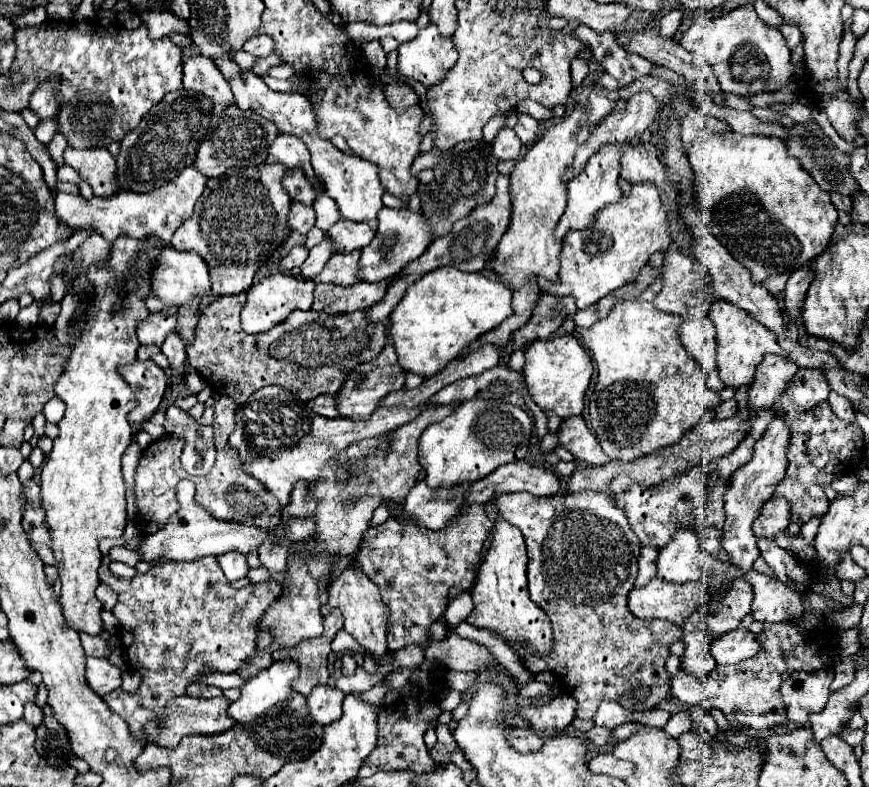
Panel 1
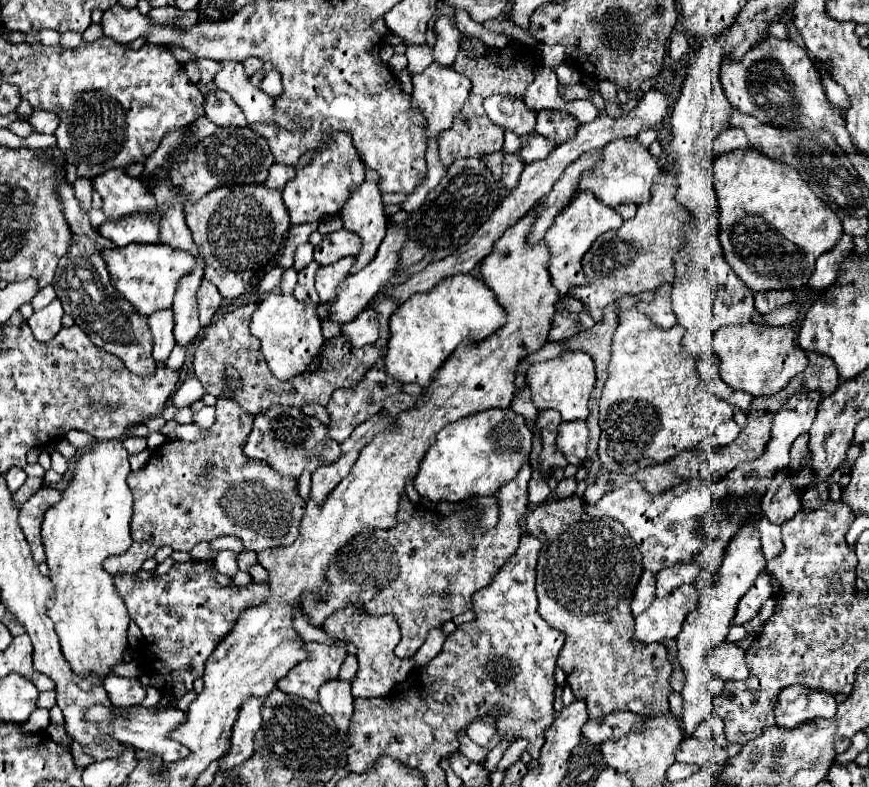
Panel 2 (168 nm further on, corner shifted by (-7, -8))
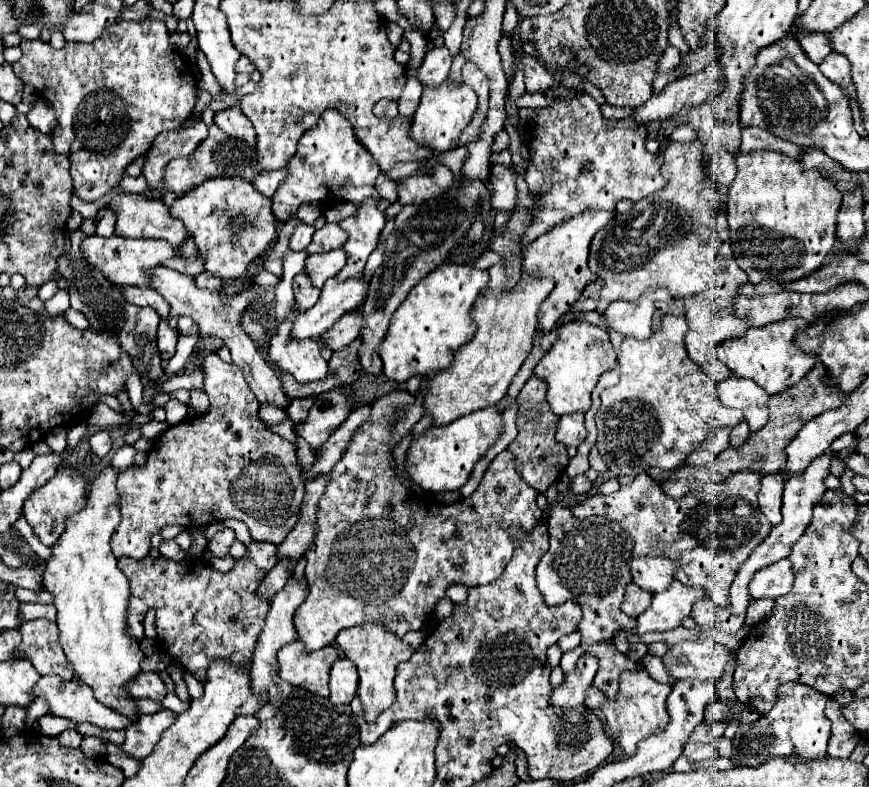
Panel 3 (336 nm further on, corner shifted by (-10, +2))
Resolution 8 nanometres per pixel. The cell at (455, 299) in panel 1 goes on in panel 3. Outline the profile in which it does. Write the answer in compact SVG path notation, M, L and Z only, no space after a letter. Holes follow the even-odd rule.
M444 261L434 273L428 273L396 309L390 329L378 347L384 375L392 381L404 383L414 375L430 377L430 373L446 369L454 349L466 345L474 335L468 313L486 285L488 271L480 271L472 265L450 265L450 261Z

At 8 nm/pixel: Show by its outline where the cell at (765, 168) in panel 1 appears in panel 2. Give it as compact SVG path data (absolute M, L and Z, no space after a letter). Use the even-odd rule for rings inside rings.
M731 151L723 157L717 157L713 163L715 169L715 191L719 197L719 207L721 207L721 217L719 217L719 239L723 245L723 255L725 261L731 265L731 269L737 273L737 277L749 285L753 291L773 291L773 289L789 289L789 291L797 291L803 285L807 285L807 279L811 277L811 271L815 271L815 259L819 255L823 255L825 251L829 251L839 237L843 235L843 227L841 227L841 219L829 209L827 203L823 203L807 185L807 181L803 181L803 177L799 175L799 171L795 171L795 167L787 167L785 163L775 163L773 159L767 159L767 155L759 153L759 151Z

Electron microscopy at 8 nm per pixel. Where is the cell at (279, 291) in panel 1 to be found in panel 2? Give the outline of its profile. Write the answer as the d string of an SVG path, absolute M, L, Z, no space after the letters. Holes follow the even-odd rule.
M279 291L269 293L253 313L251 333L261 341L261 351L267 359L269 369L281 381L311 373L319 365L321 357L321 323L315 313L317 305L299 303L293 295L283 295Z

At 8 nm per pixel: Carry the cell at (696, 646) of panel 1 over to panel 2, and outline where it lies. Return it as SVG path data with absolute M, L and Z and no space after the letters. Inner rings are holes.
M759 511L755 513L755 519L745 523L741 527L741 531L735 535L735 539L731 541L731 545L727 549L727 555L723 559L723 565L719 569L719 583L715 587L711 587L711 589L701 589L699 591L701 599L699 599L697 608L687 615L687 619L683 623L683 631L675 639L677 649L679 649L677 657L679 657L679 663L681 663L681 667L685 671L685 677L687 677L685 687L681 691L681 697L683 697L683 733L685 733L685 737L691 737L693 731L697 729L697 725L707 719L707 715L713 711L713 699L719 697L721 691L723 691L723 681L719 677L713 677L707 671L707 663L705 663L707 651L725 641L725 637L729 633L729 627L731 627L731 621L735 617L739 599L749 591L749 587L753 585L757 575L761 571L765 571L765 565L767 565L767 561L763 559L761 543L759 543L757 515L759 515Z

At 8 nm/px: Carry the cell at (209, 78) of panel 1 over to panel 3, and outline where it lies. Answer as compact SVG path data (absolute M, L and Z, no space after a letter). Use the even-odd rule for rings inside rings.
M238 105L224 109L224 111L218 111L214 115L214 123L224 133L230 133L232 137L242 137L248 145L254 145L254 127L250 125L248 117L242 113L242 109Z

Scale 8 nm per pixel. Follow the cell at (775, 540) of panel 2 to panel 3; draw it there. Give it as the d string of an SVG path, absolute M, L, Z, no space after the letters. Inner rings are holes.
M766 475L762 479L762 487L758 493L758 503L762 513L770 519L770 523L780 523L782 515L780 515L780 505L782 505L782 485L784 479L778 475Z

